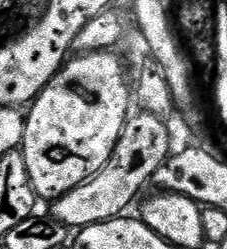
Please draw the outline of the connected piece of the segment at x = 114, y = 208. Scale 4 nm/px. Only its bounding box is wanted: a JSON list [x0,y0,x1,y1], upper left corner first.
[54,110,171,230]

